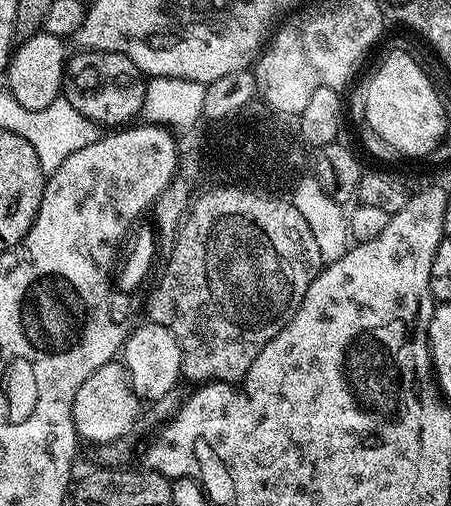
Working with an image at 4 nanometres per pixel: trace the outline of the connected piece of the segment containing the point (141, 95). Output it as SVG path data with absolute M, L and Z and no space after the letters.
M78 50L78 55L68 60L63 76L63 98L91 121L111 129L128 124L137 117L145 100L146 76L127 57L118 51Z

